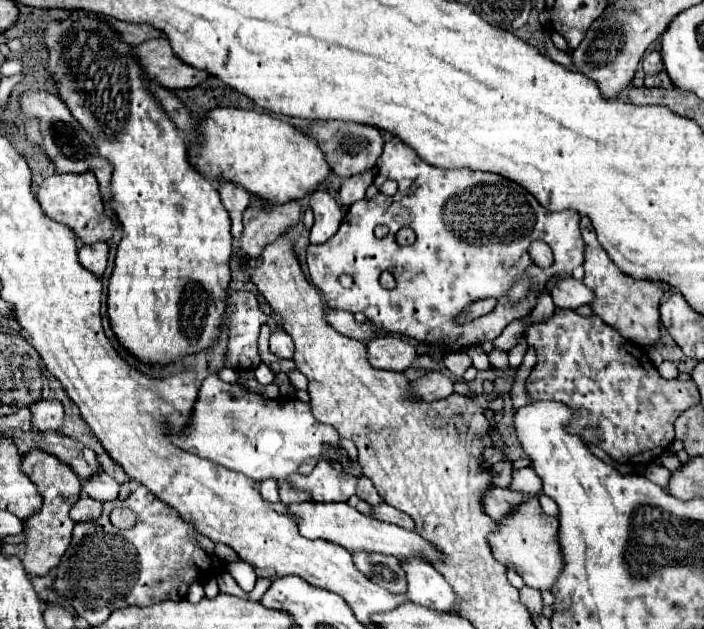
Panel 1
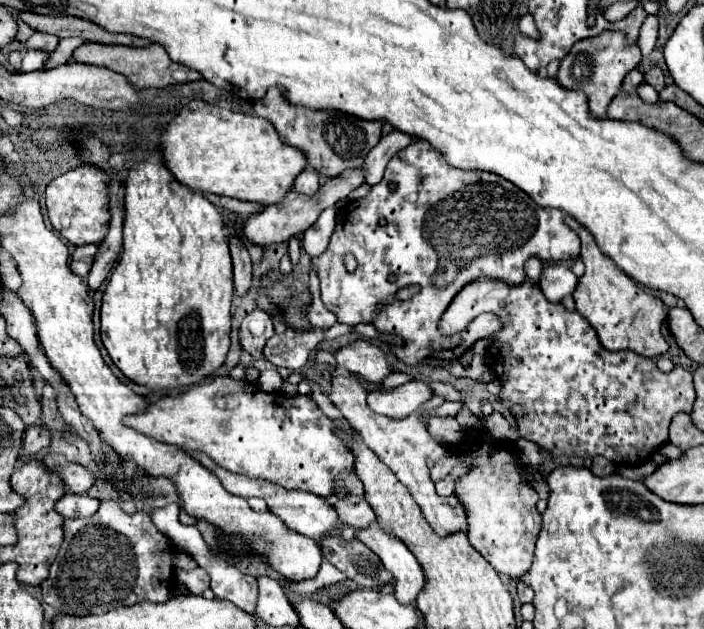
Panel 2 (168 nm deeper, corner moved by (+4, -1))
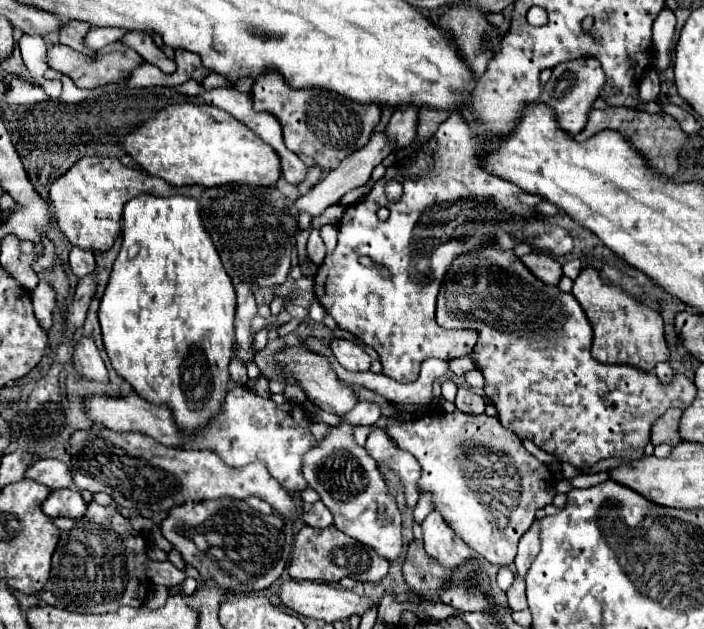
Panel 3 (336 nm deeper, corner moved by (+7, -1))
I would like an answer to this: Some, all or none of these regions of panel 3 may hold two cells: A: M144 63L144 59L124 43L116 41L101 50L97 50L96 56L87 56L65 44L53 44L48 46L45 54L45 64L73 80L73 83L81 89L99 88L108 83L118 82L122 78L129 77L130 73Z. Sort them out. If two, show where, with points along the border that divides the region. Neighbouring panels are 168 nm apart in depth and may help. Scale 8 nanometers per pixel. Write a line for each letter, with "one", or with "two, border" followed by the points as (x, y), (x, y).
A: one

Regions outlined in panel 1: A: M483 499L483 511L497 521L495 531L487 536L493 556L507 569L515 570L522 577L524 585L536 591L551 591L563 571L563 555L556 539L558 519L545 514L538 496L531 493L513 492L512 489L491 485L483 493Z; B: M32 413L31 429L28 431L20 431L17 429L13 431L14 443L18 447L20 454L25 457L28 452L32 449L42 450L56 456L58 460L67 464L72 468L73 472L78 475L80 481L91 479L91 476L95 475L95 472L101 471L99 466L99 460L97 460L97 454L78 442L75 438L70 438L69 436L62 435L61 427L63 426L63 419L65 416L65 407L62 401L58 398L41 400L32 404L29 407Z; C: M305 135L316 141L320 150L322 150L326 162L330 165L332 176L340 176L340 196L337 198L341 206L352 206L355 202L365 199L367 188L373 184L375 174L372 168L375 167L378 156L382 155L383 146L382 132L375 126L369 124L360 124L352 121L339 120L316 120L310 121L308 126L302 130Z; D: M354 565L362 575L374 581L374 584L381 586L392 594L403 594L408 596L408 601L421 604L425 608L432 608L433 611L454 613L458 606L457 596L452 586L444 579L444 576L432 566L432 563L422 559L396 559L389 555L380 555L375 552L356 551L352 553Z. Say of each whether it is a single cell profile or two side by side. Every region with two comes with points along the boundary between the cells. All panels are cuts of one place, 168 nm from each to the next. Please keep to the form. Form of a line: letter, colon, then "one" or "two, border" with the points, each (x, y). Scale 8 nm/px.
A: two, border (531, 495), (514, 509), (497, 521)
B: two, border (30, 429), (45, 431), (59, 432)
C: two, border (371, 169), (355, 175), (340, 180)
D: two, border (399, 559), (399, 563), (406, 576), (405, 592)

